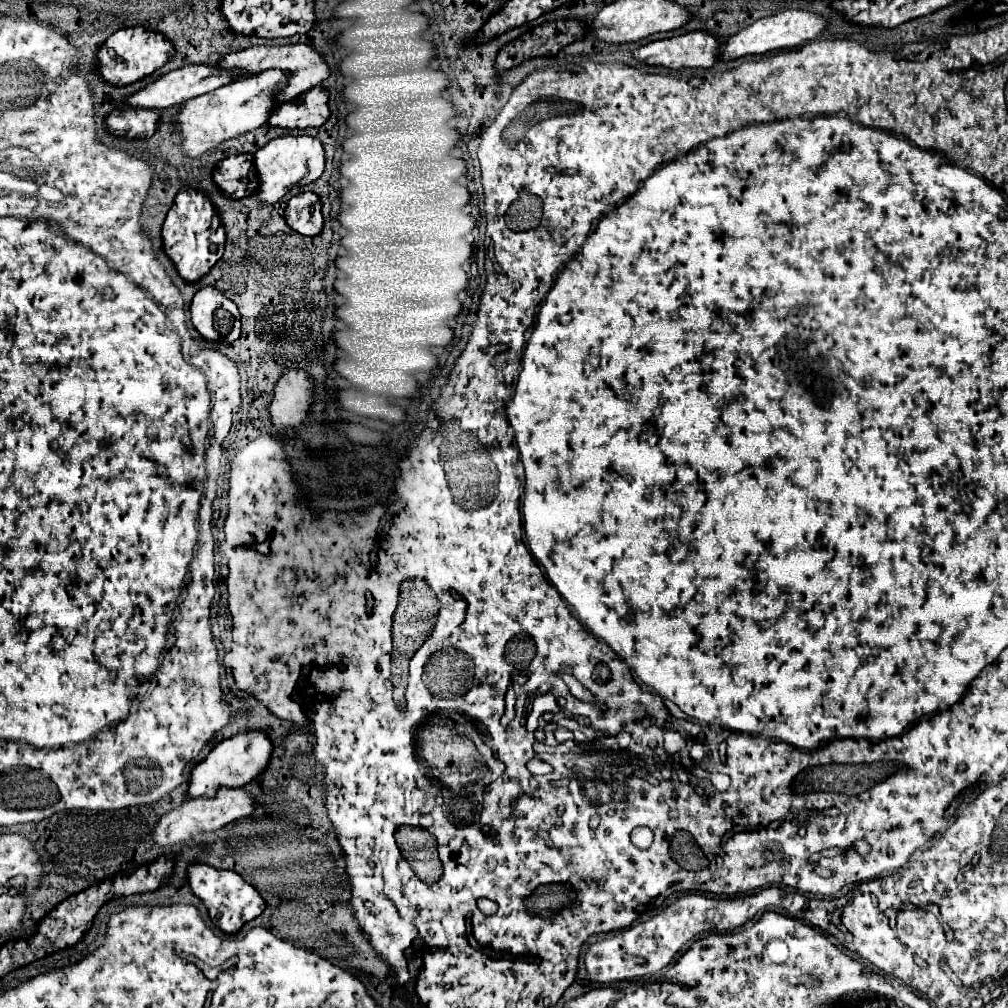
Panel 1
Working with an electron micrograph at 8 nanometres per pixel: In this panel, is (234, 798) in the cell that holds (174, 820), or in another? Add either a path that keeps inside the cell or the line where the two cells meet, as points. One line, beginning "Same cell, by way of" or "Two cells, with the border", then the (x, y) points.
Same cell, by way of (199, 815), (234, 795)

